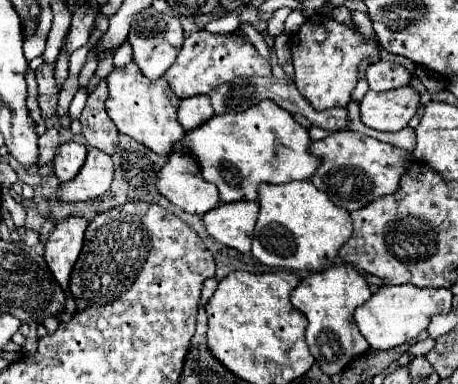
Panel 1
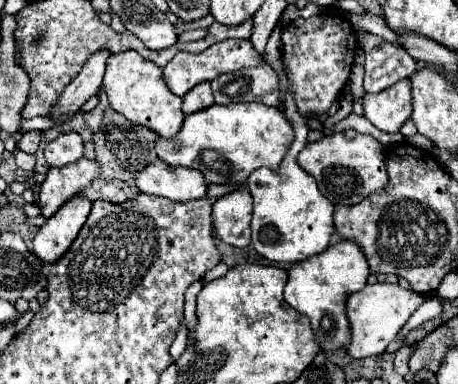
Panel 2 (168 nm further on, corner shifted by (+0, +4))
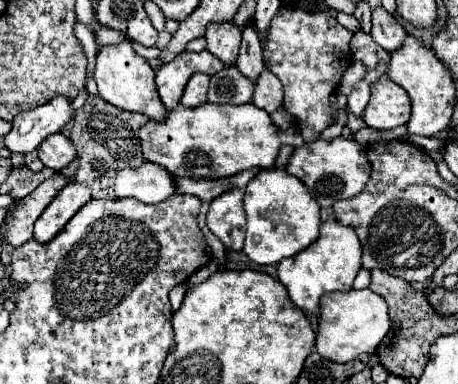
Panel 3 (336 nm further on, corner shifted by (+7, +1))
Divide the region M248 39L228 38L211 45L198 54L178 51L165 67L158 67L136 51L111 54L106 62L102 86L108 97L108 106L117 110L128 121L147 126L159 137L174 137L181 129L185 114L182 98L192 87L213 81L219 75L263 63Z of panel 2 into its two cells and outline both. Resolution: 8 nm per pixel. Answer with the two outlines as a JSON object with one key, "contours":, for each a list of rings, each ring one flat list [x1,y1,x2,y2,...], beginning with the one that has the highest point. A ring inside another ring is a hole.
{"contours":[[[229,37,198,54,178,51,169,64,162,68,162,74,171,93,183,98,192,87,203,83,203,81,211,82,224,73,231,73,246,67,256,67,256,65,263,63,263,60,258,56,248,39]],[[123,51,109,56,102,86,108,97,108,106,117,110,128,121,147,126,162,138,174,137,181,129,185,118,182,98,173,95,165,84,162,67,158,67,136,51]]]}

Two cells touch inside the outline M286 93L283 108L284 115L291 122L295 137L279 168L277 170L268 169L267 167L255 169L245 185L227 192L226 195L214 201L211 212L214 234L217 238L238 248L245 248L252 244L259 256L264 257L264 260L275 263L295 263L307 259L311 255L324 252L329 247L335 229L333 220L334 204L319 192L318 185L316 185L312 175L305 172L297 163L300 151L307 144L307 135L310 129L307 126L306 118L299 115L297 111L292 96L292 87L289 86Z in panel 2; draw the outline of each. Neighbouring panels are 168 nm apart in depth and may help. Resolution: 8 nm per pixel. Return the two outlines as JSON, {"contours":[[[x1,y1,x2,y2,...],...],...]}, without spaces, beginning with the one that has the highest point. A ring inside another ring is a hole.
{"contours":[[[292,87,286,91,284,115,291,122,294,140,277,170,262,167,255,169,245,184,253,197,250,244,264,260,275,263,295,263,329,247,334,233,334,204,319,192,312,175,297,163,297,157,307,144,309,133,306,118,299,115,292,96]],[[245,185,219,197,211,212,215,236,233,247,248,247,253,208,253,197]]]}

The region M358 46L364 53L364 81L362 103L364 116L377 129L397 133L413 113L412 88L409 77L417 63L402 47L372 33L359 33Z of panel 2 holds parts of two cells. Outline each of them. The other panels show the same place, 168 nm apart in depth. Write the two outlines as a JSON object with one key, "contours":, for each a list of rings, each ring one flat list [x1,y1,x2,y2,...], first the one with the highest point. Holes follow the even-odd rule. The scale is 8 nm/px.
{"contours":[[[359,33,358,46,364,53,365,94,379,93,409,78,417,63,402,47,372,33]],[[402,79,379,93,365,94,362,103,365,118,377,129,397,133,413,113,411,82]]]}

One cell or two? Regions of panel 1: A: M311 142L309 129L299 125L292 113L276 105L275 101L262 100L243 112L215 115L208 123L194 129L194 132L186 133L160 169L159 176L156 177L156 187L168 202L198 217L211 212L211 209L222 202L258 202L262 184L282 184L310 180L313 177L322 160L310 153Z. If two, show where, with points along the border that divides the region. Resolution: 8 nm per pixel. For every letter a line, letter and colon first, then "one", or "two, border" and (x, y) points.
A: two, border (175, 149), (187, 149), (197, 159), (202, 175), (215, 186), (221, 202)

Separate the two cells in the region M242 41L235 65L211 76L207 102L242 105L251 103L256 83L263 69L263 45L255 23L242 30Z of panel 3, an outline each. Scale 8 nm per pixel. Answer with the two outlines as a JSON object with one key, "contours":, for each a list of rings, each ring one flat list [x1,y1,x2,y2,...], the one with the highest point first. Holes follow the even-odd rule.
{"contours":[[[254,22,247,24,242,31,242,41,235,65,241,75,254,82,258,79,265,63,262,39]],[[236,65,225,67,211,76,207,102,214,104,242,105,251,103,256,83,241,75]]]}

